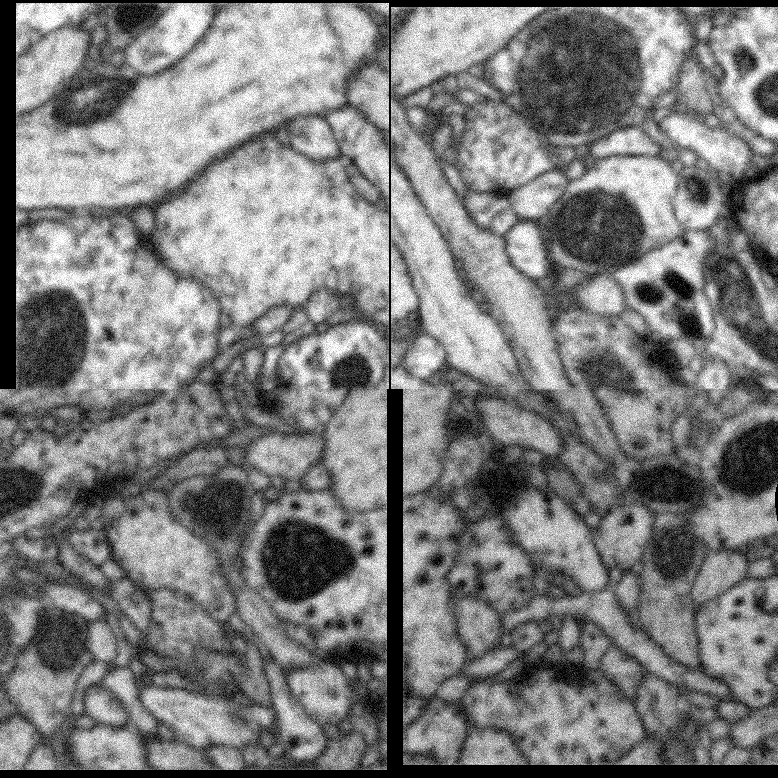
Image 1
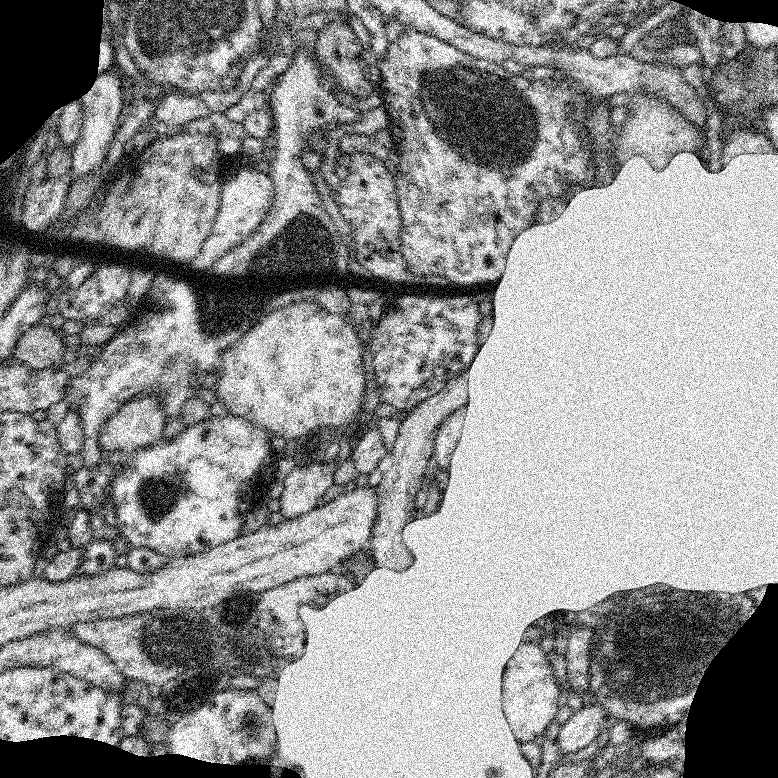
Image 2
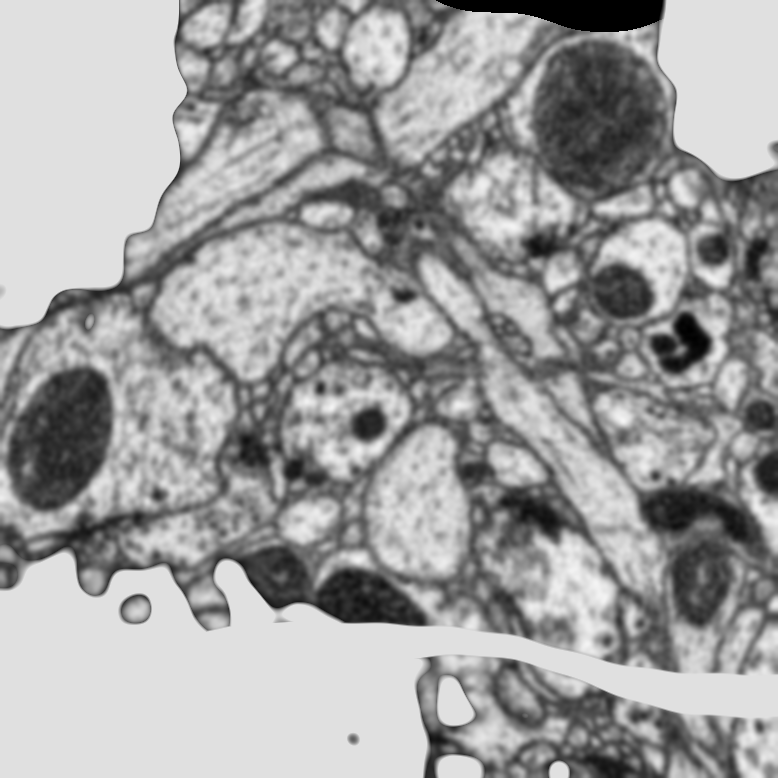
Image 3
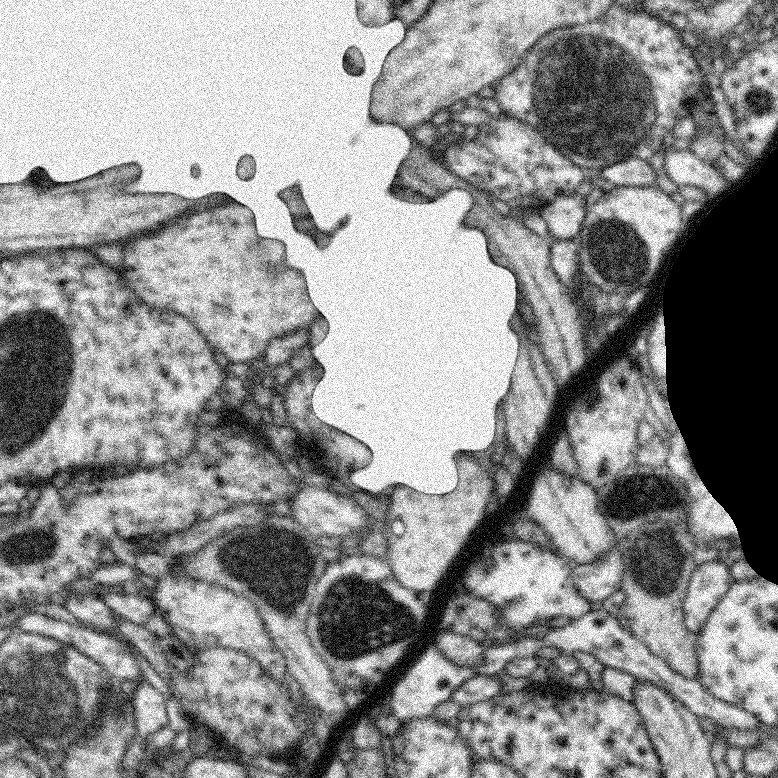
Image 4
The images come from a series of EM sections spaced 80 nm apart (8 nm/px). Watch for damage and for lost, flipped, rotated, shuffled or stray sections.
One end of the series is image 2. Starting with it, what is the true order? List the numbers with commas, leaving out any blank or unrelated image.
2, 3, 4, 1

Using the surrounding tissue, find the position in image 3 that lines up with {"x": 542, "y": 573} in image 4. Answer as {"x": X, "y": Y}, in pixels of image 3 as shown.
{"x": 589, "y": 582}

